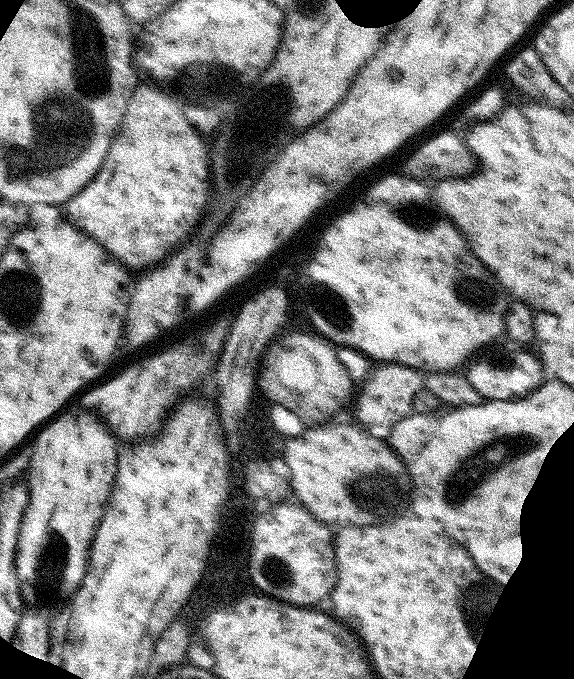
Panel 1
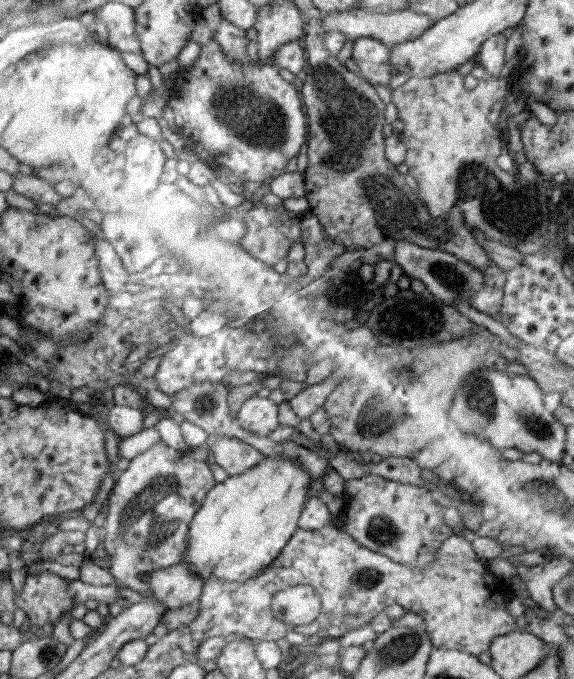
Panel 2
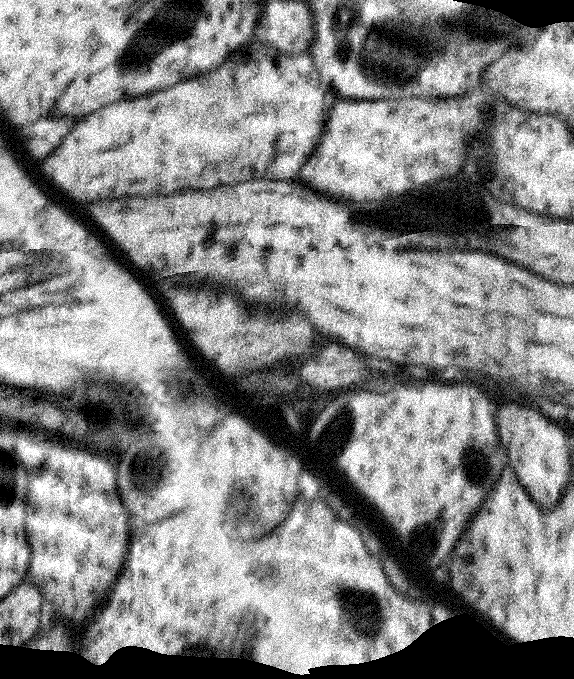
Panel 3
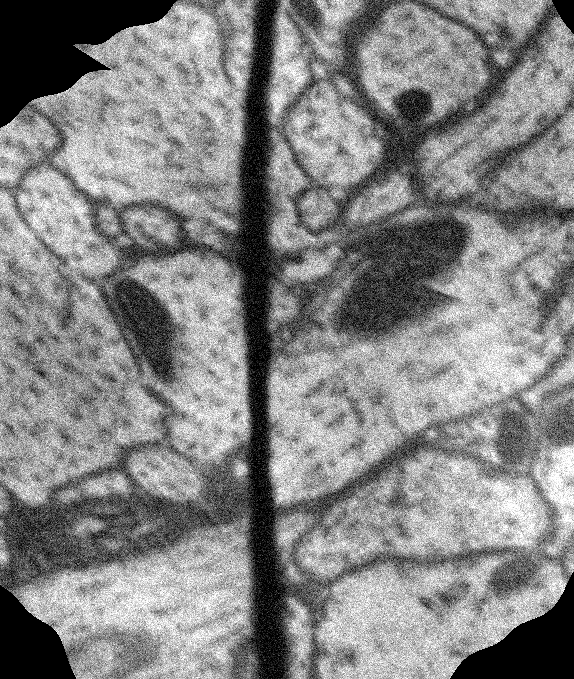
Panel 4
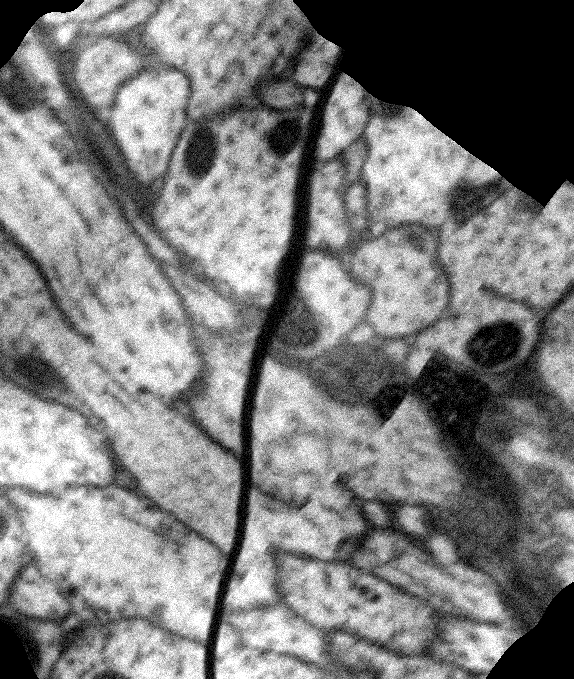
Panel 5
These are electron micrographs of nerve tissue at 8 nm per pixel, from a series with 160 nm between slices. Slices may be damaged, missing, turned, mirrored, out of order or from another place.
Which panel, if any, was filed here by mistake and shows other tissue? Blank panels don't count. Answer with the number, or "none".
2

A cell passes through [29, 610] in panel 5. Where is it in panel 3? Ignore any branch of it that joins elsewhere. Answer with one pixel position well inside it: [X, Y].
[287, 24]

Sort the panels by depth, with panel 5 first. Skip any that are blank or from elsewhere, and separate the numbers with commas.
5, 3, 1, 4

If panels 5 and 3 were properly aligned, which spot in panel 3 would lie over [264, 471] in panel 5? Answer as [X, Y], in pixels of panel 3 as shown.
[211, 290]

